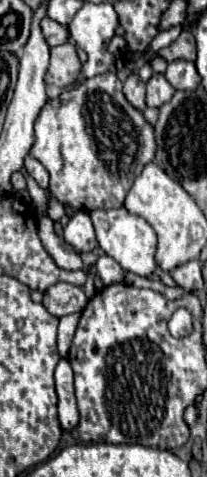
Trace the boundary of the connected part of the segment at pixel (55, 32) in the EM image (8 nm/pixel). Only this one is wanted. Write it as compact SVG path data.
M50 17L42 19L42 33L44 33L44 37L46 37L46 41L48 41L50 47L62 45L62 43L70 41L68 27L62 25L62 23L54 23L54 19L50 19Z

